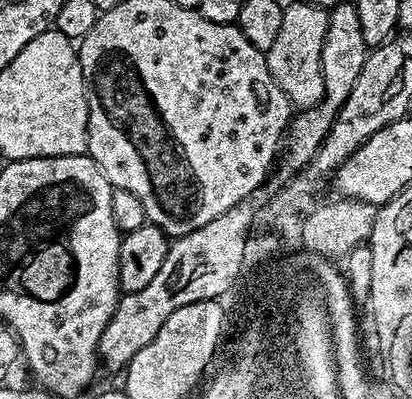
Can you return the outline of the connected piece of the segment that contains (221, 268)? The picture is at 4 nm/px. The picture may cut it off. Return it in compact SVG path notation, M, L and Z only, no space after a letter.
M251 201L240 202L230 212L222 212L218 220L210 220L210 224L202 224L194 232L175 239L166 252L166 260L162 260L162 268L158 268L154 280L133 294L124 294L116 305L114 316L106 324L100 337L98 351L99 361L108 370L123 371L128 363L158 336L162 324L174 316L178 308L186 308L186 304L210 302L218 299L233 276L238 276L240 259L250 250L252 221L256 218L256 210Z

